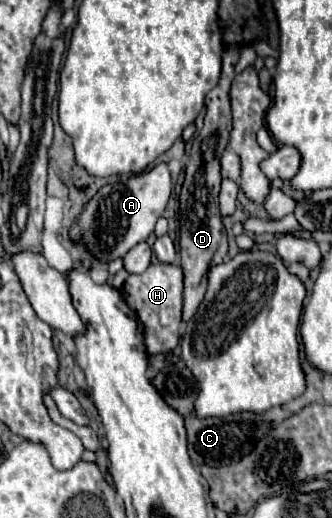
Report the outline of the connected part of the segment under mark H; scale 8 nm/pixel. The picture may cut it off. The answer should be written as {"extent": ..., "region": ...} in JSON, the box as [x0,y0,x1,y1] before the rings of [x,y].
{"extent":[123,264,183,354],"region":[[[151,264],[143,274],[129,274],[123,296],[135,308],[145,326],[145,346],[149,354],[169,354],[179,344],[181,306],[183,306],[183,270],[175,264]]]}

